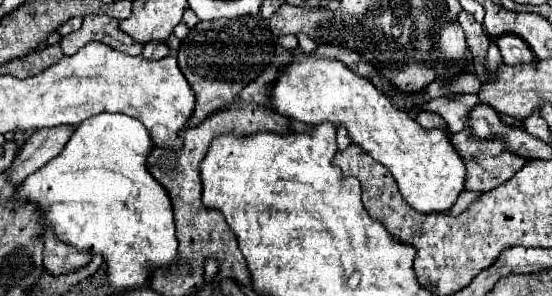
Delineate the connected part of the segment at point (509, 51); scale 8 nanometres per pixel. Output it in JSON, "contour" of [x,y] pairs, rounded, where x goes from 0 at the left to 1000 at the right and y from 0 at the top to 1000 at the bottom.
{"contour":[[[917,115],[899,128],[899,149],[909,176],[913,216],[920,223],[938,223],[938,216],[960,216],[967,203],[964,169],[953,155],[953,142],[946,142],[938,122],[931,115]]]}

